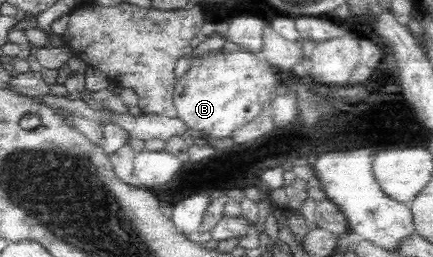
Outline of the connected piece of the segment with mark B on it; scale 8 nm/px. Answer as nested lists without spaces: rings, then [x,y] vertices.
[[[241,49],[237,52],[219,52],[193,59],[191,69],[175,83],[175,108],[181,120],[197,132],[212,138],[231,138],[235,129],[259,115],[265,100],[276,86],[275,73],[260,55]]]

